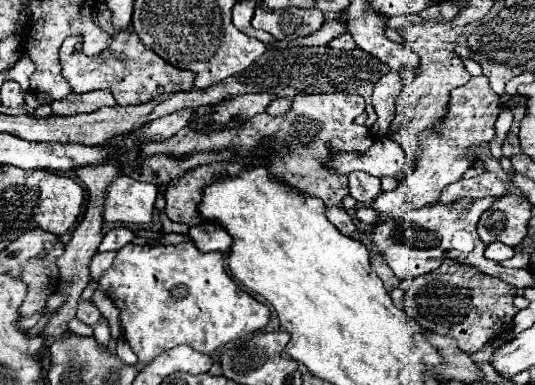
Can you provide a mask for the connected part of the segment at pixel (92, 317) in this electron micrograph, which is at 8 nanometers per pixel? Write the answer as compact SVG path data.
M81 301L79 307L77 307L77 319L89 327L93 327L97 321L101 321L101 313L97 307L93 307L93 303L87 303L87 301Z

